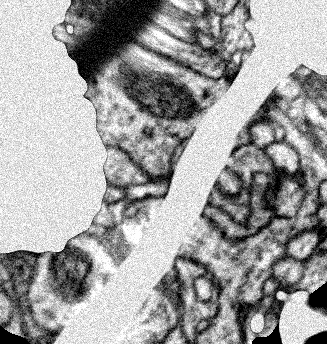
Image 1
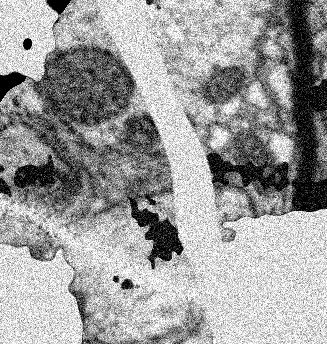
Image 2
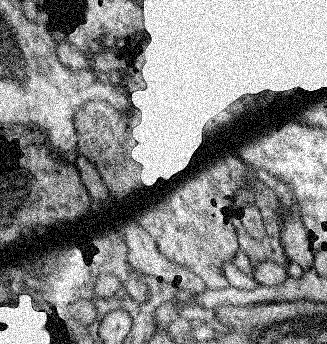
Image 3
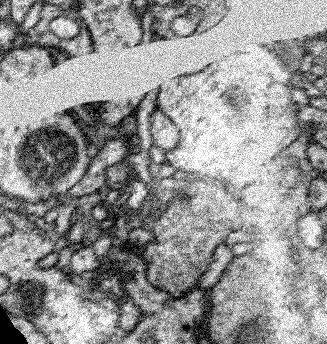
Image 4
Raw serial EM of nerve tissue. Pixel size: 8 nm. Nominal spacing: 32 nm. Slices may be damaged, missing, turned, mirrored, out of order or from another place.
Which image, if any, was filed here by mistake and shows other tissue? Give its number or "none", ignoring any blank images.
2

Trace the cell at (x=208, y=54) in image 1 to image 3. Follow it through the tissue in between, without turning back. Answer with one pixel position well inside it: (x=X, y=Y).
(x=143, y=256)

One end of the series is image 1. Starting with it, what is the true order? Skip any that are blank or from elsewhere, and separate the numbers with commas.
1, 4, 3

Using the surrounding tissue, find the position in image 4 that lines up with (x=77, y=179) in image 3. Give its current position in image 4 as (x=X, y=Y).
(x=223, y=279)

